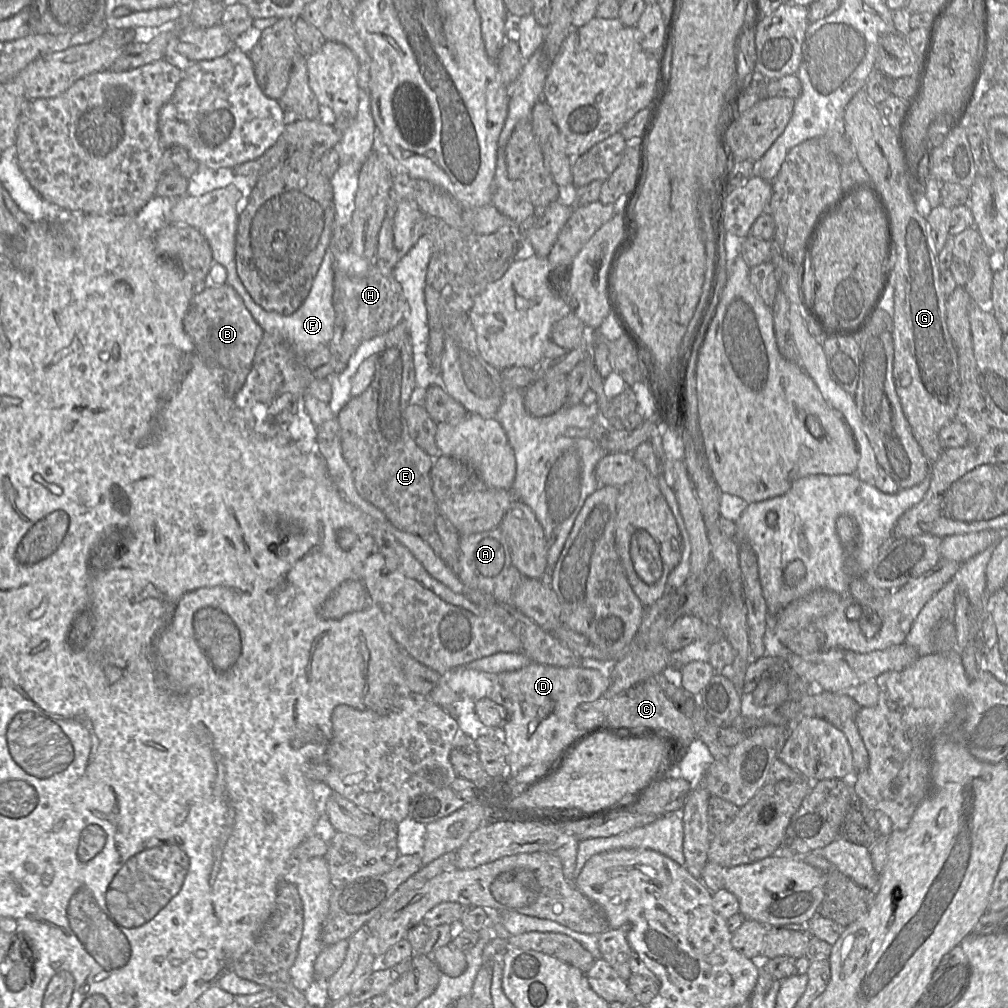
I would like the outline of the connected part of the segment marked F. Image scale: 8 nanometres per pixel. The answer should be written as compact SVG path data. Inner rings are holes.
M327 247L308 296L291 315L282 315L277 312L264 310L254 302L243 284L238 284L238 288L234 288L241 297L246 309L260 325L263 332L281 337L300 359L319 347L327 346L333 337L335 310L333 306L334 273L332 262L333 254Z

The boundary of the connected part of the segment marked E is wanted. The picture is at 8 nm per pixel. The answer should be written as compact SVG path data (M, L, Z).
M403 321L386 333L384 348L373 355L376 355L375 372L370 385L363 393L352 397L338 416L344 459L352 471L357 493L379 508L396 528L420 536L457 575L461 536L438 510L430 477L434 459L415 443L408 431L405 411L416 380L411 340Z

